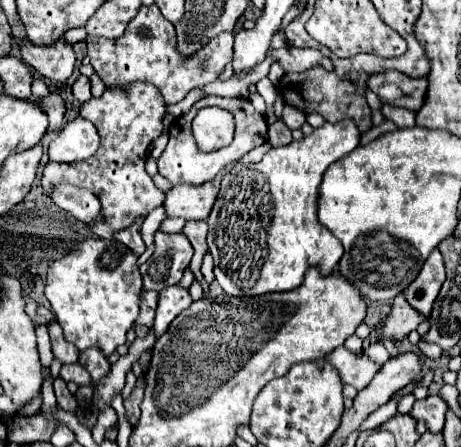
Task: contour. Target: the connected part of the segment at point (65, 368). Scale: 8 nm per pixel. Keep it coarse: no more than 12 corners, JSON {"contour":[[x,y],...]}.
{"contour":[[62,365],[60,377],[76,385],[92,385],[90,375],[80,367]]}

